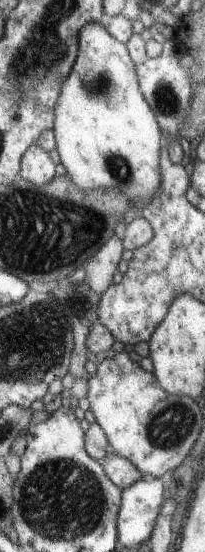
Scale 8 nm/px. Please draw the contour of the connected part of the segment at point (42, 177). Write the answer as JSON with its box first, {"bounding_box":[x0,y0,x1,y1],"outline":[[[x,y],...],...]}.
{"bounding_box":[20,144,57,186],"outline":[[[37,144],[31,146],[22,157],[20,175],[23,179],[39,186],[49,183],[55,177],[57,164],[49,156],[49,152],[41,149]]]}

